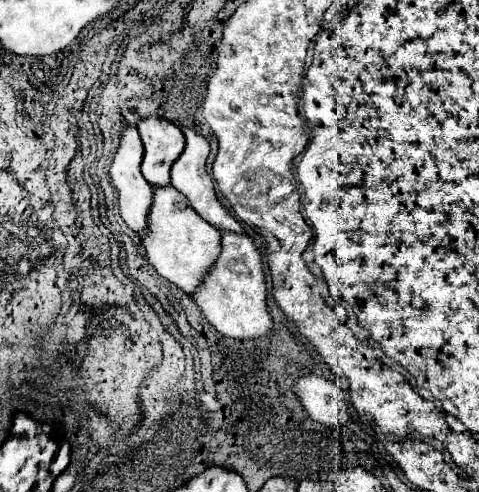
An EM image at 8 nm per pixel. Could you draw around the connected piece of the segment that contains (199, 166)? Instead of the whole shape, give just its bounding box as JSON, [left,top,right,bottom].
[172,129,244,235]

